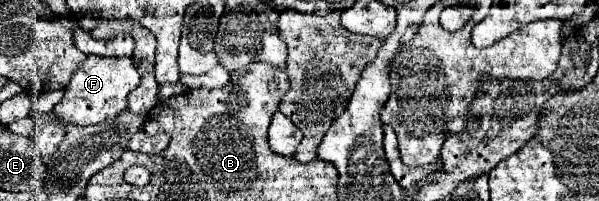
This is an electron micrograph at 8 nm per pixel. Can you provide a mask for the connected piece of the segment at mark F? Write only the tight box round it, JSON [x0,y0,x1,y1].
[54,54,140,126]

